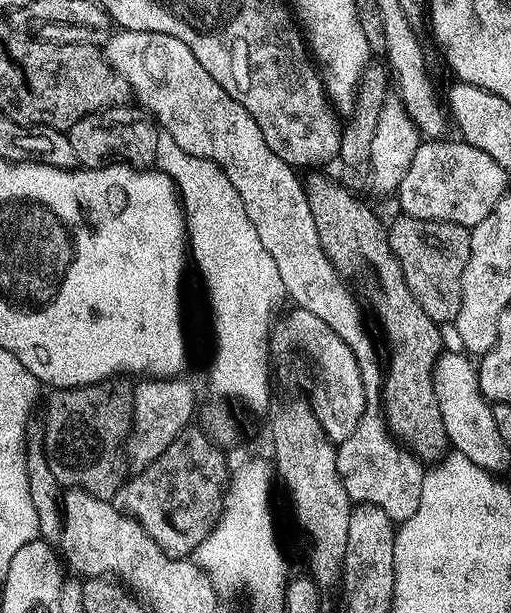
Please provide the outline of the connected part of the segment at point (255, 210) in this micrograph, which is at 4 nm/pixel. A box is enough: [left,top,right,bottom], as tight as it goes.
[106,30,426,521]

